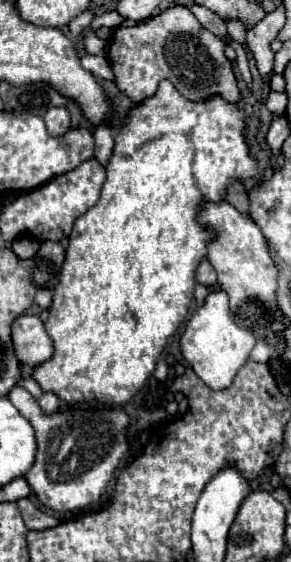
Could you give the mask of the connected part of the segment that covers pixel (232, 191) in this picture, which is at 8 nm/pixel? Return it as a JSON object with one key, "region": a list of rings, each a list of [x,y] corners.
{"region":[[[234,181],[228,185],[226,189],[226,197],[224,197],[230,205],[234,205],[242,215],[246,215],[248,211],[248,197],[246,197],[246,189],[240,181]]]}

